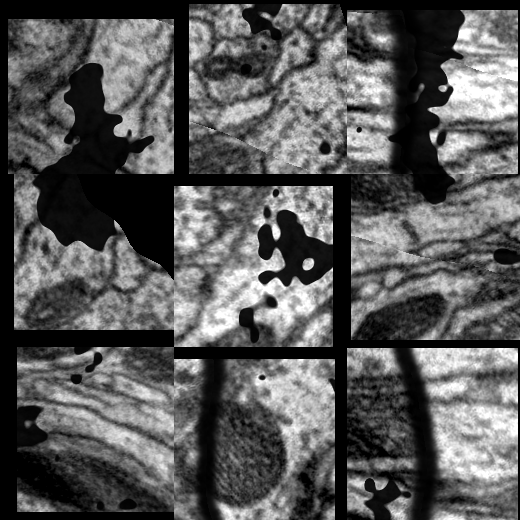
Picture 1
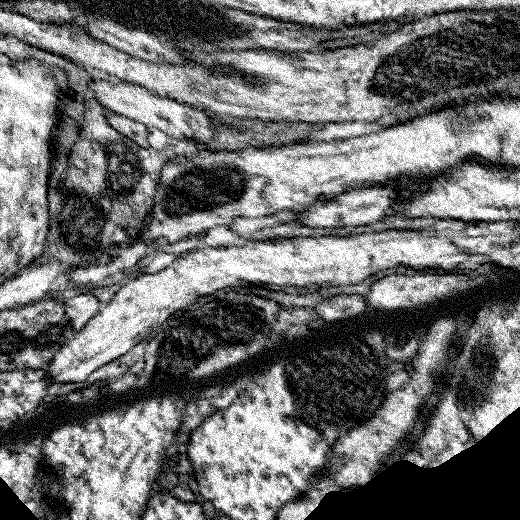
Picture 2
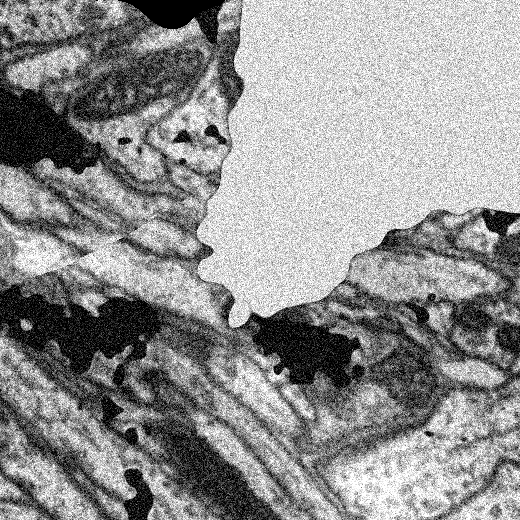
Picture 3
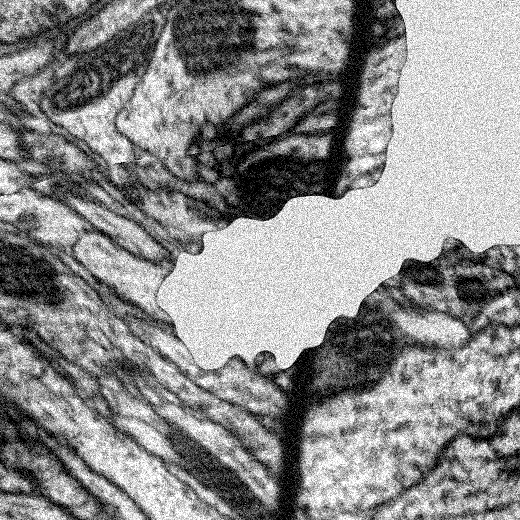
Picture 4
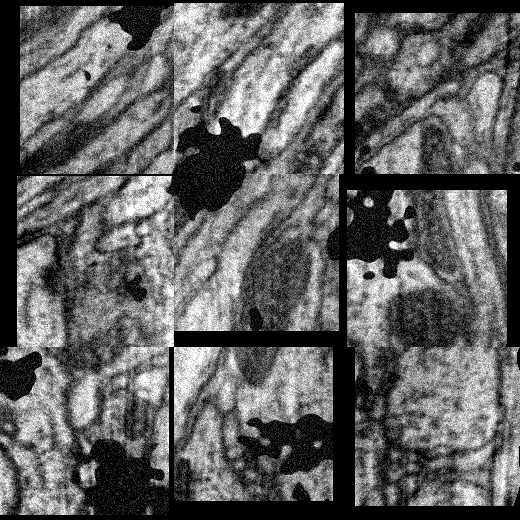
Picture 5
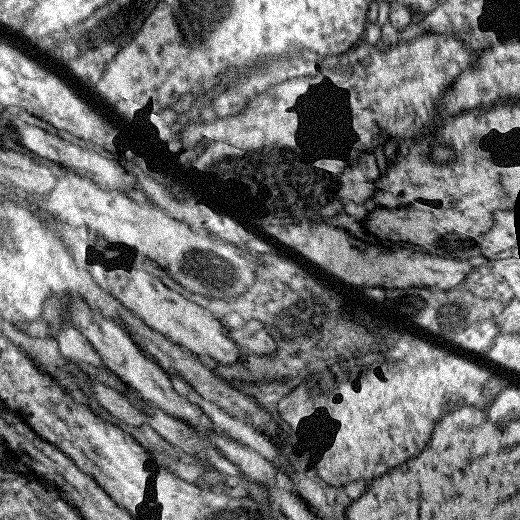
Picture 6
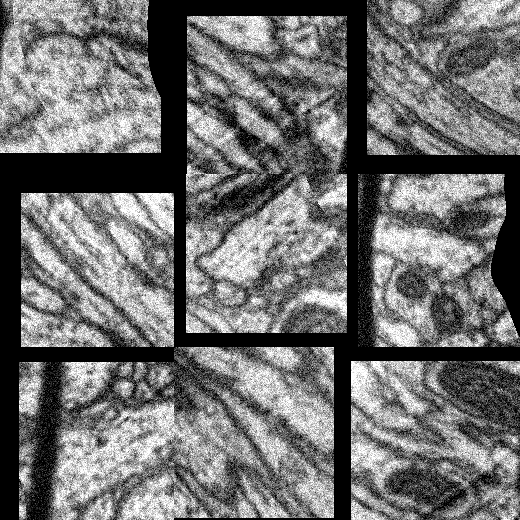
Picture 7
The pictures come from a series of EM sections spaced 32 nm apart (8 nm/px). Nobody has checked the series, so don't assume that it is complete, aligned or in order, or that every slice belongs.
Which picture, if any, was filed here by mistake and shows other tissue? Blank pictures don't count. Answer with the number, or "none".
none

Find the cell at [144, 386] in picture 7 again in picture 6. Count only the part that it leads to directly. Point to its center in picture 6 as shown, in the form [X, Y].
[388, 34]

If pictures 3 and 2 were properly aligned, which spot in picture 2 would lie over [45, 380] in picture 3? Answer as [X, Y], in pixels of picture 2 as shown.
[366, 15]

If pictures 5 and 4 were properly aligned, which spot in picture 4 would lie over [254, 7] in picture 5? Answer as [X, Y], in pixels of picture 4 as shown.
[38, 266]

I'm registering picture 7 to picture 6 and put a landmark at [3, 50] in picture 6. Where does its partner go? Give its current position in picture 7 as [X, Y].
[396, 50]

